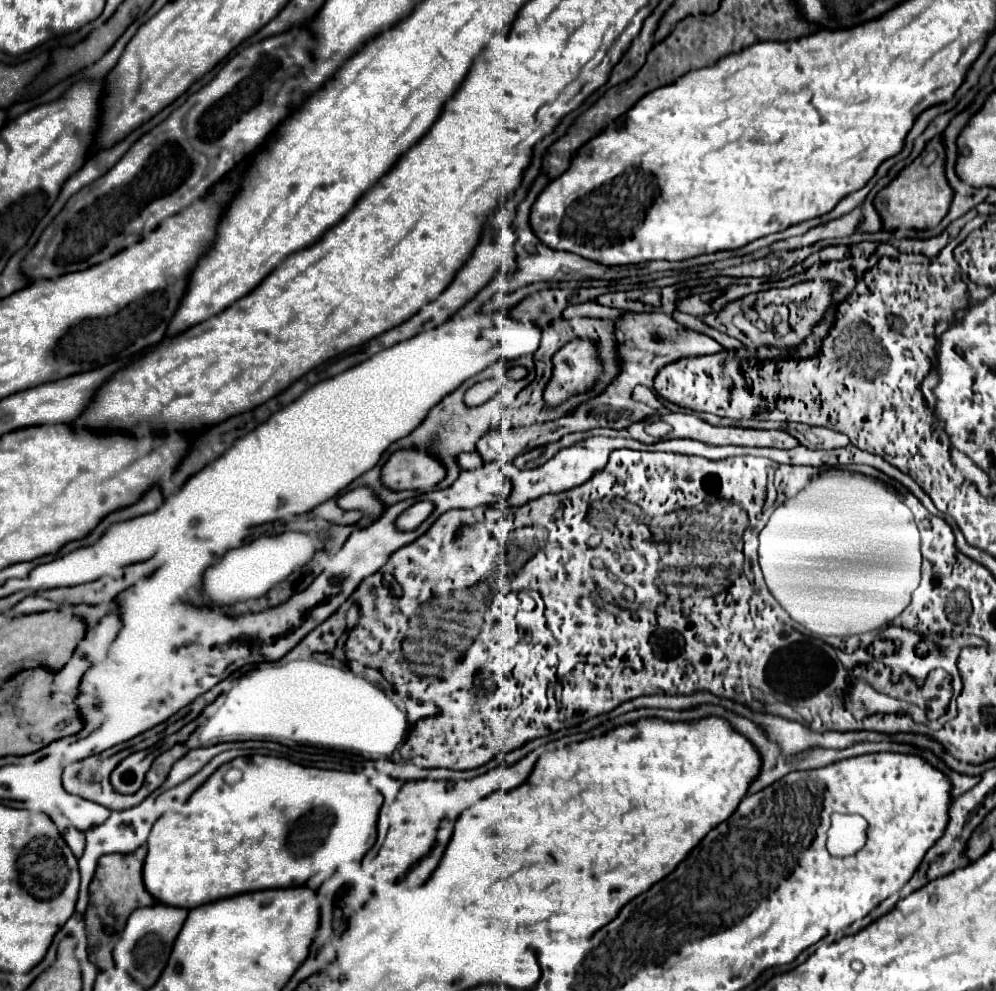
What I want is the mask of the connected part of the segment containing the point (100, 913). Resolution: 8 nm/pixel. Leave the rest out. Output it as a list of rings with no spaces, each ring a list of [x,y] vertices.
[[[146,846],[136,852],[124,854],[106,854],[100,858],[96,876],[90,884],[90,900],[84,914],[86,934],[88,934],[88,956],[98,966],[100,972],[106,970],[108,962],[112,962],[112,948],[118,942],[128,916],[138,910],[156,904],[154,898],[146,892],[142,882],[142,864],[146,858]]]

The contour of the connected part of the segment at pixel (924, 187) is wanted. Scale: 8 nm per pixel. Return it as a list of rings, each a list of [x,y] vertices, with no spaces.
[[[934,138],[930,142],[930,154],[936,154],[936,158],[930,164],[924,164],[926,158],[924,152],[910,166],[906,166],[884,190],[876,194],[876,210],[880,212],[886,230],[934,228],[948,214],[948,208],[954,198],[954,190],[948,186],[946,180],[946,146],[942,144],[940,138]]]

